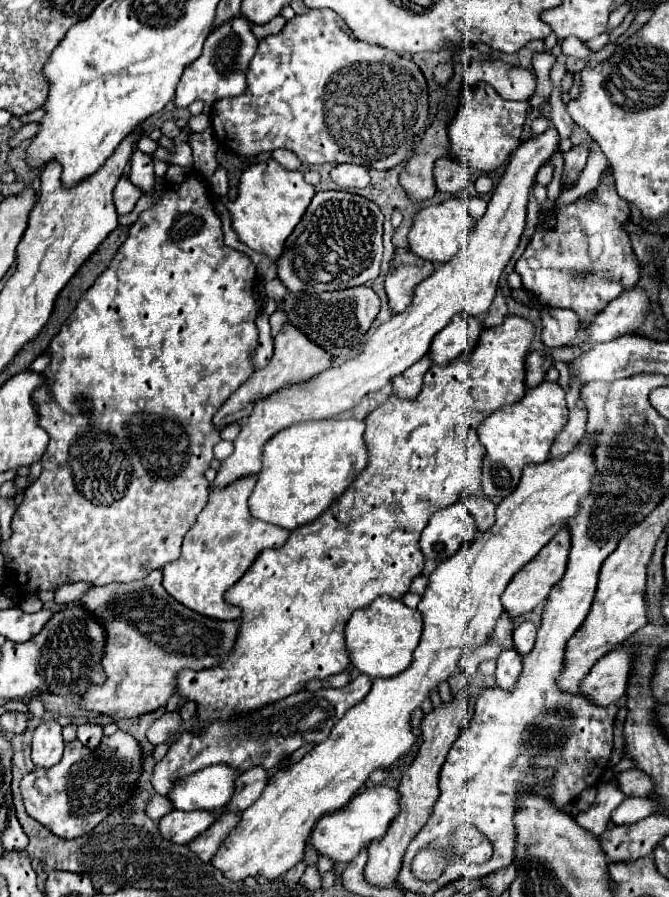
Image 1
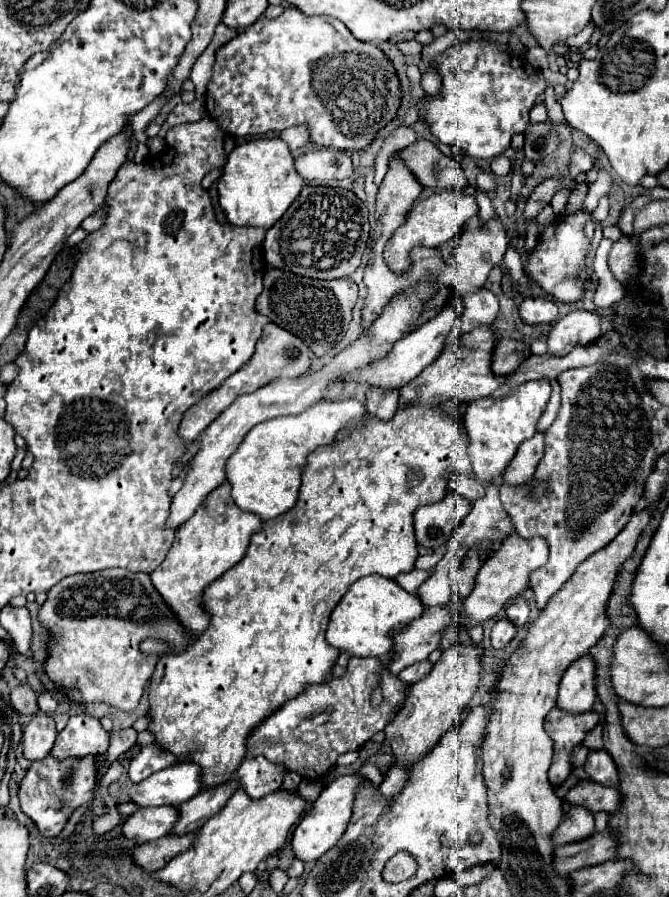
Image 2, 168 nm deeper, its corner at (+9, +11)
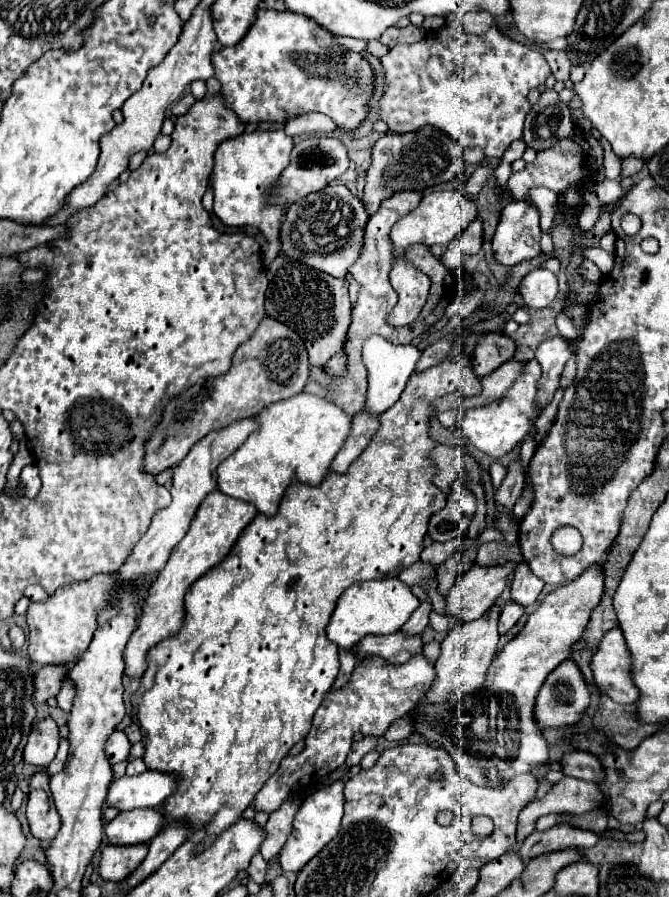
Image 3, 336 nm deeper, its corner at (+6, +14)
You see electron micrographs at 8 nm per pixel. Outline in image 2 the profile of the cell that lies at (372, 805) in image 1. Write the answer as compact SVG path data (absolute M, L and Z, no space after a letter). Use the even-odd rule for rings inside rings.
M358 774L338 776L334 782L330 782L322 790L322 794L314 802L314 806L304 814L304 818L300 820L300 824L296 826L296 830L292 834L292 848L294 848L296 858L300 858L304 862L318 860L320 856L324 856L340 840L340 836L346 832L346 826L350 822L354 800L356 800L356 792L360 790L360 786L364 782L366 782L366 778L358 776Z

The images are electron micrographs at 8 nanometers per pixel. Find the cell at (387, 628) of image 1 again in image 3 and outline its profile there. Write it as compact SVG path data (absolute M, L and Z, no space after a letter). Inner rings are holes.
M387 577L379 581L363 581L351 585L337 601L337 607L327 625L327 637L341 649L351 649L365 635L391 635L397 633L411 613L417 609L419 599L413 595L411 587L397 577Z

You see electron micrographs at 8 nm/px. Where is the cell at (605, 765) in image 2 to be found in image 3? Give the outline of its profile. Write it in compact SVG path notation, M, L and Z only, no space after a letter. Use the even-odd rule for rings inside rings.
M571 751L563 755L559 763L561 763L563 775L567 777L577 777L577 779L595 781L595 783L601 783L605 777L599 759L587 751Z

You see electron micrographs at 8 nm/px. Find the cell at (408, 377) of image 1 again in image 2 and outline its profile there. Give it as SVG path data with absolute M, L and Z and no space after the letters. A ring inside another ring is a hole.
M370 388L366 392L366 412L382 420L390 420L398 410L398 400L400 400L400 390Z

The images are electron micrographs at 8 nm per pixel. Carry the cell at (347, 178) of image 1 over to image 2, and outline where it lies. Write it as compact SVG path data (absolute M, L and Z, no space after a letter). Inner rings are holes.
M334 148L314 150L298 156L296 170L306 180L334 180L334 178L348 178L354 174L350 154Z

